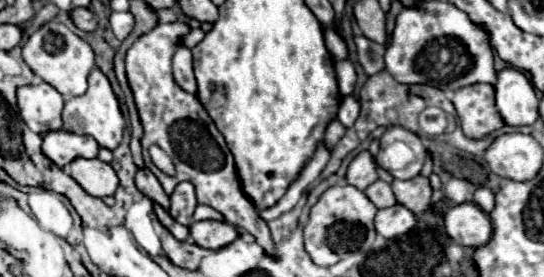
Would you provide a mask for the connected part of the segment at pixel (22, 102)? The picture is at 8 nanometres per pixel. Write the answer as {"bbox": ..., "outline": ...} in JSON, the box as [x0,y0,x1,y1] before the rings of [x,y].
{"bbox":[17,83,63,133],"outline":[[[49,83],[17,87],[17,107],[21,119],[33,133],[47,133],[61,129],[63,97]]]}

